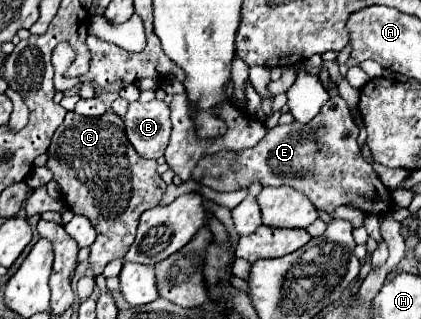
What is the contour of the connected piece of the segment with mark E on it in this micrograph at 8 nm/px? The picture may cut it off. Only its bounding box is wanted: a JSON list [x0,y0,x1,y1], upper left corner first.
[191,95,391,215]

